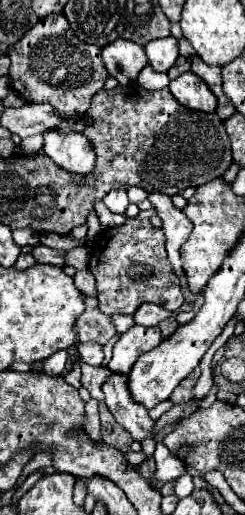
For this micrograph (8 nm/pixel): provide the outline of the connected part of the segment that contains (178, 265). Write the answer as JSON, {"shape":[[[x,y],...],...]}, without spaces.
{"shape":[[[148,193],[148,201],[152,203],[152,207],[158,211],[160,219],[164,221],[162,229],[166,233],[168,259],[174,267],[174,273],[180,277],[180,275],[184,275],[182,261],[180,261],[180,249],[192,231],[192,223],[188,221],[188,217],[182,211],[178,211],[172,205],[172,197],[168,197],[164,193],[152,193],[152,195]]]}

